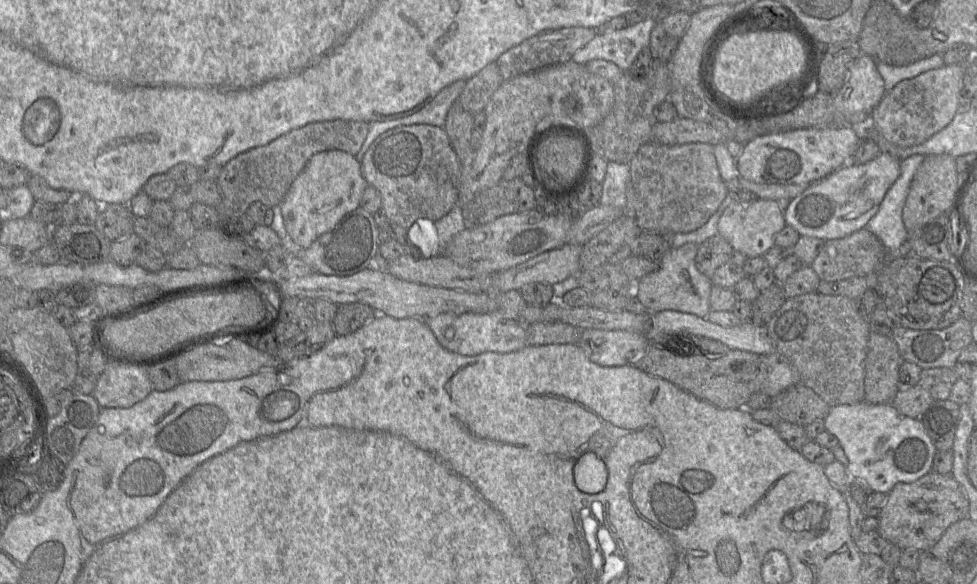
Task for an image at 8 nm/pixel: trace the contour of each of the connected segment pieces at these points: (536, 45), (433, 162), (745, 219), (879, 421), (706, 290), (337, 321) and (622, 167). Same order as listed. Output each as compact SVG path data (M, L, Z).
M567 27L543 32L505 51L495 63L500 69L503 80L509 80L521 74L571 60L574 53L583 48L595 35L596 29L587 27Z
M417 124L389 129L369 146L360 165L367 183L381 194L388 219L406 229L419 219L437 221L458 204L461 163L443 127Z
M757 198L750 203L733 201L718 221L718 235L724 237L735 251L744 253L748 258L763 256L775 246L775 235L786 226L782 204L770 199Z
M865 401L831 407L824 419L825 430L833 434L848 460L847 472L851 478L865 482L872 491L888 494L897 483L912 483L932 471L936 449L919 419L900 414L892 403L871 405Z
M687 243L671 248L661 259L658 270L647 274L634 285L634 295L650 313L665 310L679 311L707 318L711 312L710 295L713 286L711 278L699 271L696 266L698 245Z
M364 303L338 305L336 316L331 324L336 336L345 336L363 327L379 314Z
M608 162L605 179L602 182L600 204L622 209L626 213L627 189L630 182L629 164Z

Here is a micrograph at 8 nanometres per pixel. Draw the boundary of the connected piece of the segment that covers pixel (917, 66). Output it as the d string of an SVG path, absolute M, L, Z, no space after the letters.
M935 54L907 66L897 67L876 63L876 68L884 81L886 92L890 91L901 81L914 78L922 73L942 66L944 66L942 54Z

